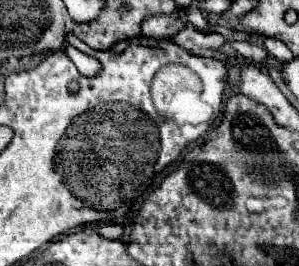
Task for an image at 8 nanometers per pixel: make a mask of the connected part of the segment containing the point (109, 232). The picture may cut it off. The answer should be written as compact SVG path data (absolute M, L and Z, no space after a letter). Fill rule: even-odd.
M105 224L105 226L99 226L97 232L99 232L101 238L117 240L117 238L123 234L123 226L119 226L119 224Z

